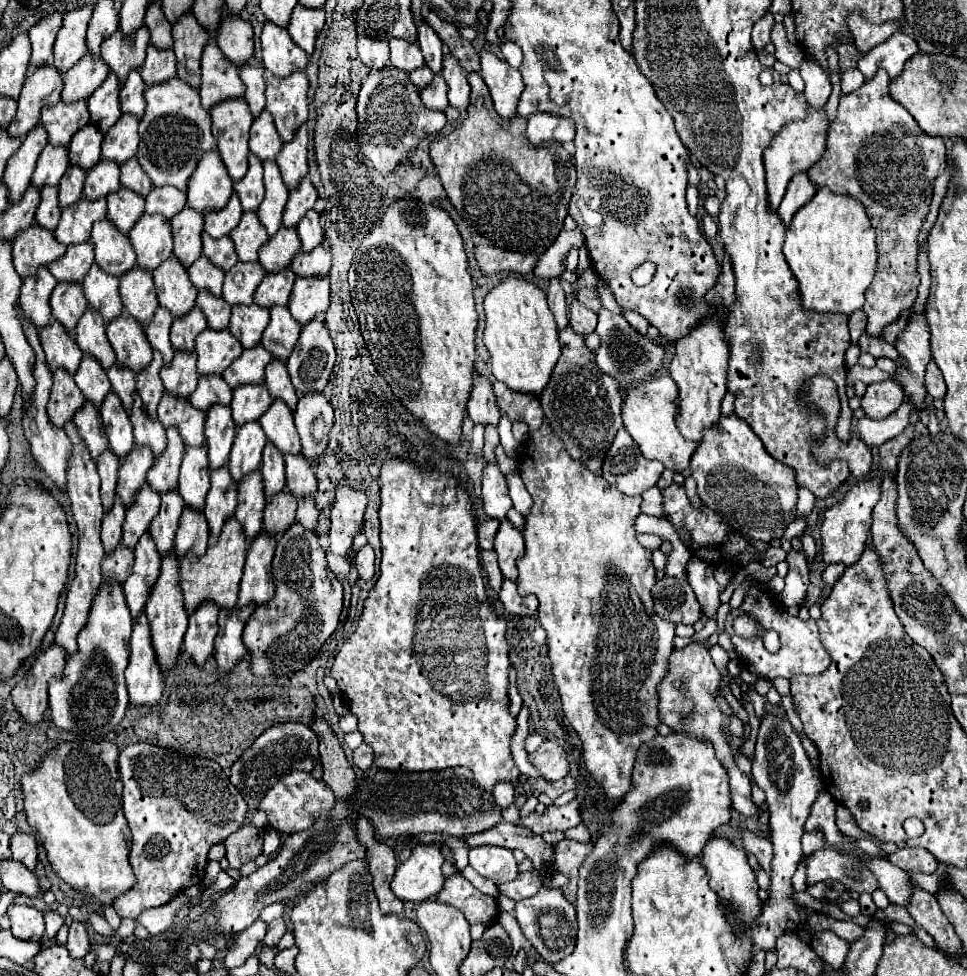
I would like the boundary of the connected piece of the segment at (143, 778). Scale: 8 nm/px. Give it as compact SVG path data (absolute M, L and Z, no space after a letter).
M135 743L135 745L127 745L121 753L119 753L119 773L121 773L121 781L125 783L123 787L123 813L125 813L125 819L129 823L129 829L131 829L131 853L129 853L129 863L133 867L133 873L137 877L137 883L123 895L119 895L115 901L113 901L113 909L117 911L117 915L123 919L123 917L131 917L131 919L137 919L141 911L145 909L151 909L151 907L161 907L165 903L169 903L175 895L179 895L183 889L191 887L191 885L197 885L203 875L205 875L205 865L207 865L207 851L211 845L215 843L221 843L225 841L231 833L235 833L243 821L245 821L245 813L247 813L247 803L245 799L241 797L241 793L231 785L229 777L225 775L225 771L221 769L221 765L217 761L211 761L211 759L203 759L203 757L193 757L193 755L181 755L177 751L171 751L171 749L163 749L163 747L155 747L151 743Z

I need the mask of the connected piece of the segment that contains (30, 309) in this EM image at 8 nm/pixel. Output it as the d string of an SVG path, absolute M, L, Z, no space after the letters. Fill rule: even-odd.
M41 267L37 275L23 279L21 295L19 295L19 305L23 313L35 323L37 329L43 329L51 321L51 307L49 307L49 297L51 291L55 289L57 279L49 273L47 267Z

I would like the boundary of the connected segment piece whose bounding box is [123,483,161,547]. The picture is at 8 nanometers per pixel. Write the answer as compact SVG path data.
M145 483L141 491L137 491L137 503L133 503L133 509L127 511L125 523L123 523L123 543L127 547L135 547L139 537L149 529L153 517L159 511L159 495Z

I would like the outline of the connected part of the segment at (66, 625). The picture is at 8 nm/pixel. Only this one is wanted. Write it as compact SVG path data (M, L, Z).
M65 423L63 431L69 435L71 443L73 443L73 459L69 461L69 471L67 471L67 495L73 503L73 513L75 513L75 523L79 527L79 551L77 551L77 563L75 563L75 579L67 591L67 605L65 605L65 613L61 619L61 625L57 629L55 635L55 643L65 647L67 655L77 651L77 633L83 629L93 597L97 595L97 589L103 581L101 575L101 561L105 557L103 545L101 545L101 519L103 519L103 505L101 505L101 497L99 497L99 475L97 475L97 467L89 455L89 449L85 449L85 445L81 443L81 439L77 439L77 427L73 427L73 423Z

